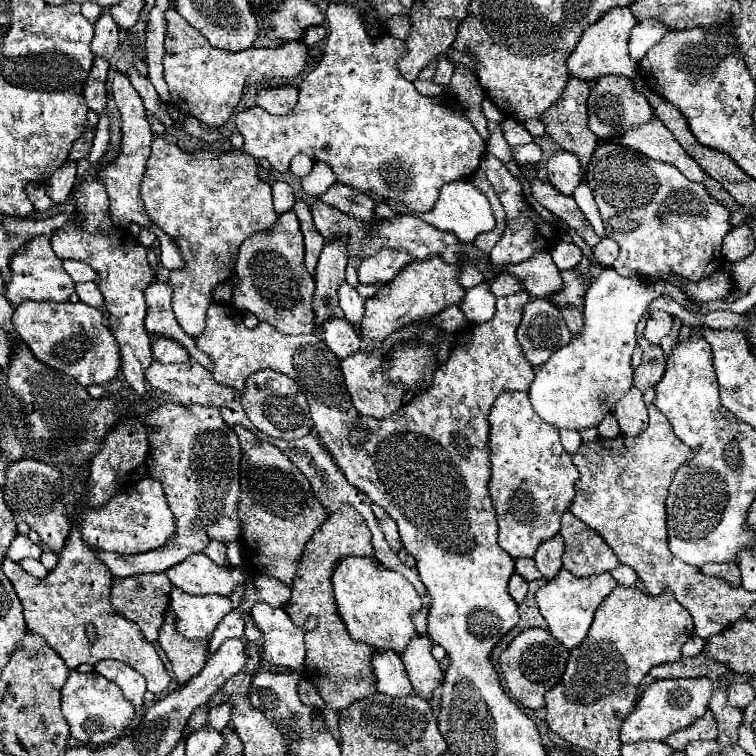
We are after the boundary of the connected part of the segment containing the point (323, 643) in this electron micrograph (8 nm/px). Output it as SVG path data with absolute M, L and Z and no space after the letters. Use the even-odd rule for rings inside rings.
M344 504L308 540L302 558L298 562L298 572L292 580L292 598L284 606L286 614L292 618L292 622L298 628L304 628L308 616L314 616L318 622L314 630L304 630L304 640L306 640L304 678L316 686L320 698L324 700L324 708L318 710L318 714L324 720L326 730L334 736L338 744L340 744L338 712L346 706L352 706L356 700L378 692L376 678L372 676L374 674L372 656L376 654L376 650L366 642L358 642L350 638L334 602L332 574L338 568L338 564L348 556L366 556L372 562L376 562L370 530L364 518L350 504Z

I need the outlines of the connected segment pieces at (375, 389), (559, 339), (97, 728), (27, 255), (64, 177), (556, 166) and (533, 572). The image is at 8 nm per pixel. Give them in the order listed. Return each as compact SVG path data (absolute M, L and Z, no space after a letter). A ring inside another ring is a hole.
M408 325L404 328L393 332L390 336L384 340L384 344L376 346L372 352L356 352L352 356L348 356L346 360L340 362L342 366L342 374L344 374L344 380L346 380L346 388L348 388L348 394L352 398L352 404L354 408L364 414L364 416L374 416L374 418L384 418L384 416L390 416L394 414L400 406L402 406L402 396L406 394L406 390L400 390L392 384L386 382L384 374L382 374L382 360L384 360L384 354L392 348L392 344L404 341L412 340L418 333L418 327L416 325Z
M532 300L524 306L524 316L522 316L522 322L518 326L518 342L522 346L522 352L526 356L526 360L532 364L532 366L542 366L554 350L558 350L560 346L564 346L568 340L572 338L560 310L548 302L548 300Z
M70 670L68 680L62 686L62 714L70 726L72 738L86 746L100 746L124 734L124 730L132 724L134 708L124 698L122 690L98 672L82 674L78 670Z
M36 236L30 242L26 242L26 246L20 252L14 252L10 258L10 272L12 272L12 278L6 284L4 296L12 306L20 306L26 300L64 302L74 292L74 282L64 270L62 260L54 254L48 236Z
M68 160L62 168L58 168L52 178L48 180L46 184L46 194L50 196L50 200L58 206L66 204L68 202L68 196L72 192L72 186L74 186L74 180L76 180L76 162Z
M556 152L554 156L550 156L548 164L546 164L550 176L548 182L552 186L556 186L558 192L572 196L572 192L576 190L576 186L582 182L582 170L580 170L580 162L574 154L570 152Z
M518 558L516 560L516 572L522 578L526 578L526 582L532 582L532 580L540 580L542 578L542 574L534 566L534 560L532 558Z

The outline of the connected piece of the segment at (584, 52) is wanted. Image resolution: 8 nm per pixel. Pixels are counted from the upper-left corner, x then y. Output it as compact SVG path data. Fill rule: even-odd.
M614 8L608 10L596 24L588 26L578 42L578 46L574 48L574 52L568 58L568 74L574 78L580 78L584 82L594 82L604 74L622 74L632 78L634 74L638 74L638 64L632 62L630 54L628 54L628 38L630 38L630 30L638 20L634 18L634 14L630 12L630 8Z

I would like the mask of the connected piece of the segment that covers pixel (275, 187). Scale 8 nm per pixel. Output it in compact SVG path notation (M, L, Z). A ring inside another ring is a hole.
M274 182L272 184L272 192L274 192L274 208L278 210L278 214L284 214L284 212L292 210L296 198L294 198L294 192L292 192L290 184Z

